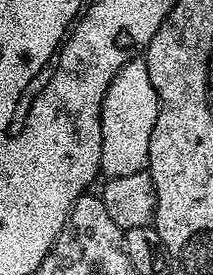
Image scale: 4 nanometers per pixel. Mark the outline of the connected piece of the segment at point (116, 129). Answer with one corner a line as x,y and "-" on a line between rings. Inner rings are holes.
146,61
127,62
113,76
103,97
101,108
101,164
100,171
107,178
142,174
147,169
149,136
153,136
153,124
157,124
159,97
149,80

